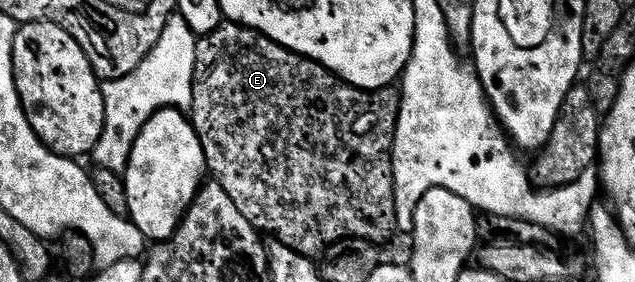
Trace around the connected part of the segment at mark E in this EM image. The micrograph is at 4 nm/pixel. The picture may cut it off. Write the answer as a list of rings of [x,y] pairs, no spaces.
[[[224,22],[217,30],[213,30],[208,36],[199,40],[193,82],[193,106],[189,110],[189,119],[195,128],[195,133],[201,138],[208,173],[222,186],[225,194],[233,198],[233,206],[237,206],[237,210],[241,210],[241,214],[249,218],[252,226],[271,240],[281,241],[284,246],[298,252],[301,256],[315,258],[336,240],[367,240],[371,244],[383,246],[391,235],[396,235],[399,223],[395,209],[391,147],[395,145],[399,98],[400,93],[394,87],[374,90],[355,88],[352,84],[339,79],[327,68],[322,68],[308,56],[298,56],[285,46],[273,42],[269,37],[262,36],[260,32],[245,27],[244,24]]]

